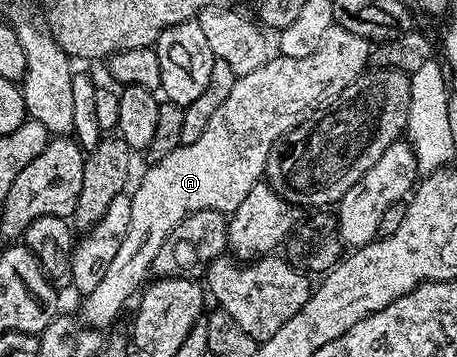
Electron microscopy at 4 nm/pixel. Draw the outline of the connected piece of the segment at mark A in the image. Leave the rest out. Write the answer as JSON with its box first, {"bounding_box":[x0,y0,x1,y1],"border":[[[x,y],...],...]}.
{"bounding_box":[79,26,369,328],"border":[[[333,26],[324,40],[323,48],[314,54],[306,54],[306,58],[286,58],[276,54],[268,59],[266,66],[258,66],[254,74],[237,76],[234,90],[230,90],[230,98],[226,98],[226,102],[222,102],[222,106],[214,110],[214,118],[210,118],[206,130],[202,130],[202,138],[198,138],[198,142],[181,144],[179,148],[170,150],[166,158],[155,161],[151,165],[152,169],[141,178],[136,192],[131,193],[130,226],[126,229],[126,238],[122,238],[122,246],[118,246],[118,254],[114,254],[114,259],[106,270],[106,278],[102,278],[97,288],[90,290],[90,294],[79,301],[79,319],[84,319],[92,328],[106,328],[114,323],[119,318],[120,311],[127,306],[128,299],[132,295],[135,297],[145,287],[152,272],[154,254],[158,254],[162,242],[166,242],[169,234],[190,213],[218,210],[231,214],[235,208],[242,206],[242,198],[250,194],[255,184],[261,183],[268,155],[276,141],[332,102],[327,100],[332,100],[335,96],[336,99],[343,97],[344,91],[357,78],[363,76],[369,67],[369,51],[369,40],[358,38],[358,34],[350,34],[339,26]]]}

